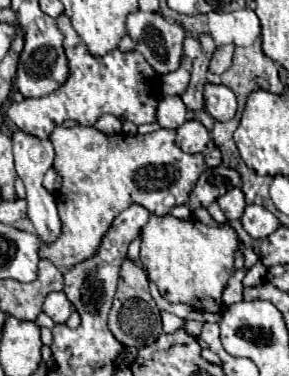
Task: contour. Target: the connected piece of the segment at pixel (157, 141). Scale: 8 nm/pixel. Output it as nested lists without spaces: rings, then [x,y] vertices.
[[[56,127],[50,135],[50,141],[54,143],[56,149],[56,159],[54,167],[62,175],[62,187],[60,195],[56,195],[56,207],[58,215],[62,221],[62,233],[56,241],[52,243],[42,243],[38,249],[38,255],[44,259],[50,259],[58,269],[68,269],[74,263],[80,263],[94,255],[98,249],[98,243],[102,235],[108,231],[110,223],[114,217],[124,211],[130,205],[142,205],[150,213],[156,213],[158,217],[168,215],[172,207],[188,203],[188,195],[198,181],[198,175],[206,169],[204,155],[188,155],[184,153],[176,143],[174,143],[176,131],[172,129],[160,129],[150,135],[126,135],[126,133],[116,133],[116,135],[104,135],[94,127]]]

